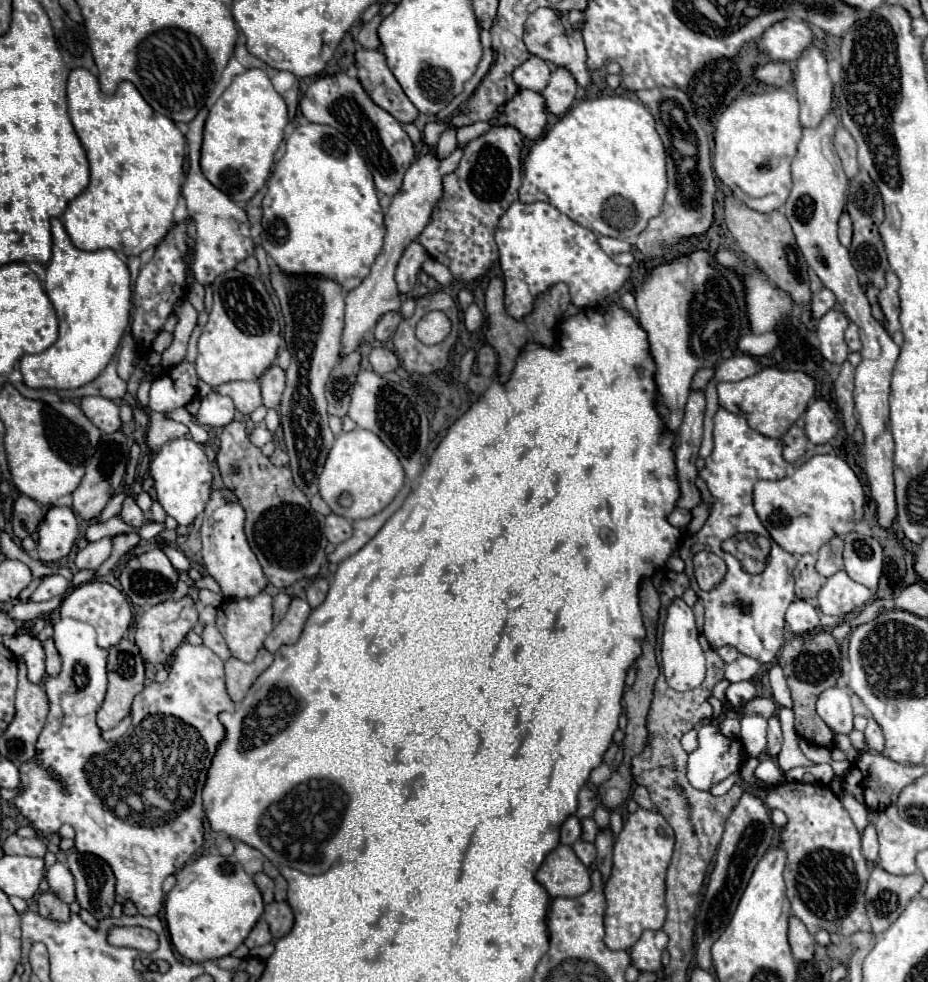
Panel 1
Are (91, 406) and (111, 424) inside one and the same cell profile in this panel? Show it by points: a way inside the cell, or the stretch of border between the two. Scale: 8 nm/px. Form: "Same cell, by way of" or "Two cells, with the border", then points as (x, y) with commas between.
Same cell, by way of (112, 415)

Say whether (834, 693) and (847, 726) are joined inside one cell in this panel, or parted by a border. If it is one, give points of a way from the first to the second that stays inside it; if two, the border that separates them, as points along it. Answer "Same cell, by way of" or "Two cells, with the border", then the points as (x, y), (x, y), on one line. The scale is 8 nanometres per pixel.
Same cell, by way of (845, 706)

